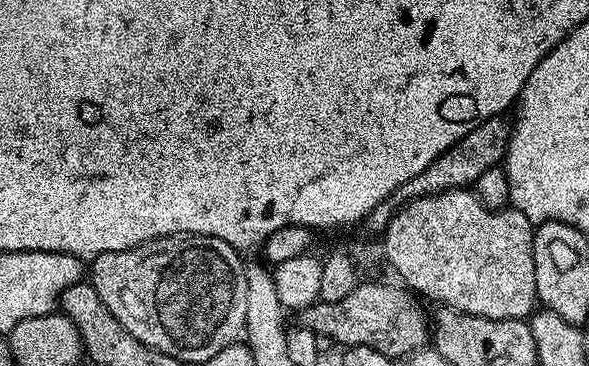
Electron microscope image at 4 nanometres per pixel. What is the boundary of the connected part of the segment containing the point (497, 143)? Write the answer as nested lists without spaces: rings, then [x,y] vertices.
[[[504,115],[490,117],[490,121],[482,121],[466,137],[462,137],[450,149],[446,149],[437,159],[430,161],[418,177],[410,177],[406,185],[402,185],[395,193],[397,204],[403,205],[410,199],[421,199],[427,195],[437,195],[443,191],[453,191],[459,187],[471,188],[486,173],[486,169],[497,166],[508,152],[508,142],[512,136],[512,123]]]

